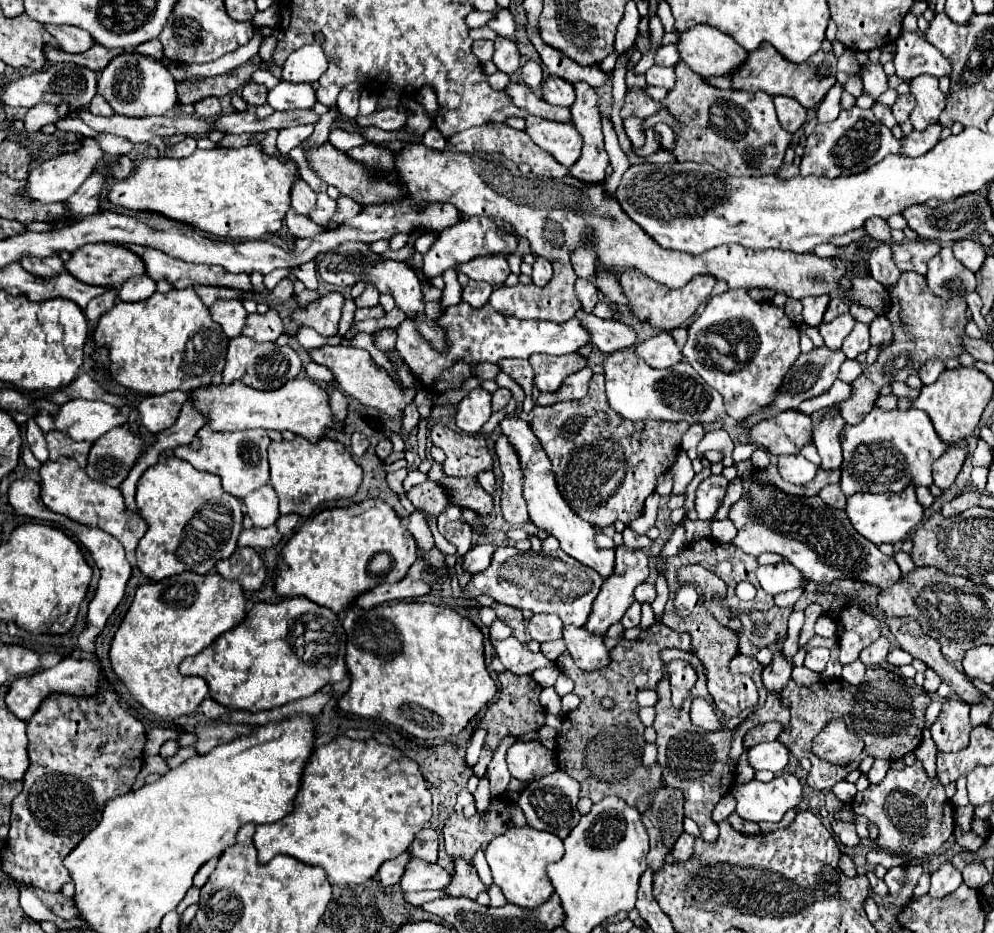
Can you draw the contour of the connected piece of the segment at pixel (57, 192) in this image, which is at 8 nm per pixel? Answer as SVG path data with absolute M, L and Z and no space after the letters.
M83 139L81 147L73 153L63 153L57 157L51 157L47 161L43 161L41 165L37 165L35 169L31 169L29 177L27 177L27 189L25 189L25 197L41 201L41 203L53 203L53 201L65 201L69 199L85 181L87 177L97 169L97 165L105 159L103 149L95 139Z

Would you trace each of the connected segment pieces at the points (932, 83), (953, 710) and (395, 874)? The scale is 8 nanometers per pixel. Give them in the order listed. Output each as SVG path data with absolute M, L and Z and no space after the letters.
M919 75L909 83L911 93L917 99L917 107L911 113L911 123L915 131L923 131L935 123L945 107L945 93L939 89L939 83L931 75Z
M945 699L937 721L931 727L931 737L939 751L959 751L969 743L969 709L971 705L961 699Z
M405 851L403 855L399 855L399 857L395 857L395 859L387 861L387 863L383 863L381 869L379 869L379 873L377 873L377 879L379 879L383 885L399 883L399 879L403 877L401 873L405 871L405 867L407 867L409 861L411 861L411 853Z

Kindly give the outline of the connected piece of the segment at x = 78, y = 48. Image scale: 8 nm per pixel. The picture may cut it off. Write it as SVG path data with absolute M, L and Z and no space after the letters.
M45 25L45 29L59 41L61 49L67 53L83 53L87 51L95 41L91 35L79 27L71 25Z

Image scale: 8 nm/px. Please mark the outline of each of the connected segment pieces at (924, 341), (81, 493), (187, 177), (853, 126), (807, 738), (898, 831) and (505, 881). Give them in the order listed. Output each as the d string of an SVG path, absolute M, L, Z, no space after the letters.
M901 273L899 281L893 287L885 287L889 293L889 309L885 317L891 323L899 323L893 333L893 343L883 349L873 365L865 369L865 373L853 381L853 395L839 403L841 417L847 423L859 423L873 407L873 401L879 395L883 385L889 385L891 379L905 381L909 375L917 373L915 367L923 367L929 359L939 359L947 365L947 369L959 367L959 355L963 353L963 335L967 325L967 303L965 299L939 299L929 287L923 275Z
M69 457L45 461L39 469L39 475L41 475L41 499L51 511L67 515L77 523L99 527L117 537L123 543L125 551L135 551L139 539L147 531L147 523L139 513L125 509L123 495L119 493L119 489L89 479L87 473L75 463L75 459Z
M247 145L241 149L197 149L193 155L185 159L165 157L139 161L135 171L127 179L117 181L109 189L109 201L129 211L149 209L163 213L165 217L171 217L175 221L183 221L197 229L209 231L219 239L263 239L271 233L277 233L283 227L285 215L291 209L291 183L295 183L295 179L301 179L295 161L281 161L263 155L263 147Z
M851 107L841 111L841 115L833 123L819 123L815 131L807 137L805 155L799 165L801 175L817 175L817 177L841 177L855 175L871 165L879 163L889 153L901 153L903 139L895 139L891 129L875 119L871 109Z
M869 667L861 685L851 685L843 679L835 681L817 681L809 687L795 683L793 679L787 683L783 691L793 691L793 697L801 697L801 715L791 715L791 753L797 759L815 759L811 751L813 737L823 729L823 725L835 717L843 717L847 725L851 725L853 733L859 733L865 741L865 755L873 755L875 759L901 759L909 751L915 751L921 743L921 731L925 727L925 711L931 703L931 697L921 691L917 685L905 683L901 675L889 669Z
M919 759L901 771L889 769L881 783L869 785L865 791L857 791L853 797L853 811L869 817L869 821L879 827L879 837L873 841L875 847L909 859L921 859L941 851L955 827L953 807L939 783L939 777L931 779Z
M529 825L525 827L511 827L503 835L495 837L487 849L485 857L493 875L493 883L501 887L503 895L509 903L515 903L525 909L539 907L547 897L553 893L551 881L547 879L547 865L555 863L563 857L563 841L549 831L539 831Z

